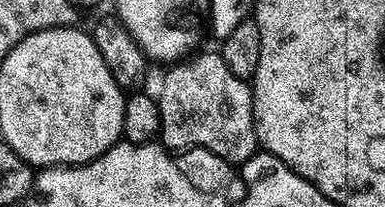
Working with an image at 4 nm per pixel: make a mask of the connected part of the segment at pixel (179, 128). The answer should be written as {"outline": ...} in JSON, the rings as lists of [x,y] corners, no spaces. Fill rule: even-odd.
{"outline":[[[222,53],[199,54],[196,58],[191,57],[187,56],[176,61],[168,69],[172,70],[163,78],[163,91],[157,94],[161,116],[158,141],[171,152],[193,148],[207,149],[232,164],[249,161],[257,153],[250,85],[244,79],[233,76],[233,72],[229,72],[229,64],[225,64]]]}

